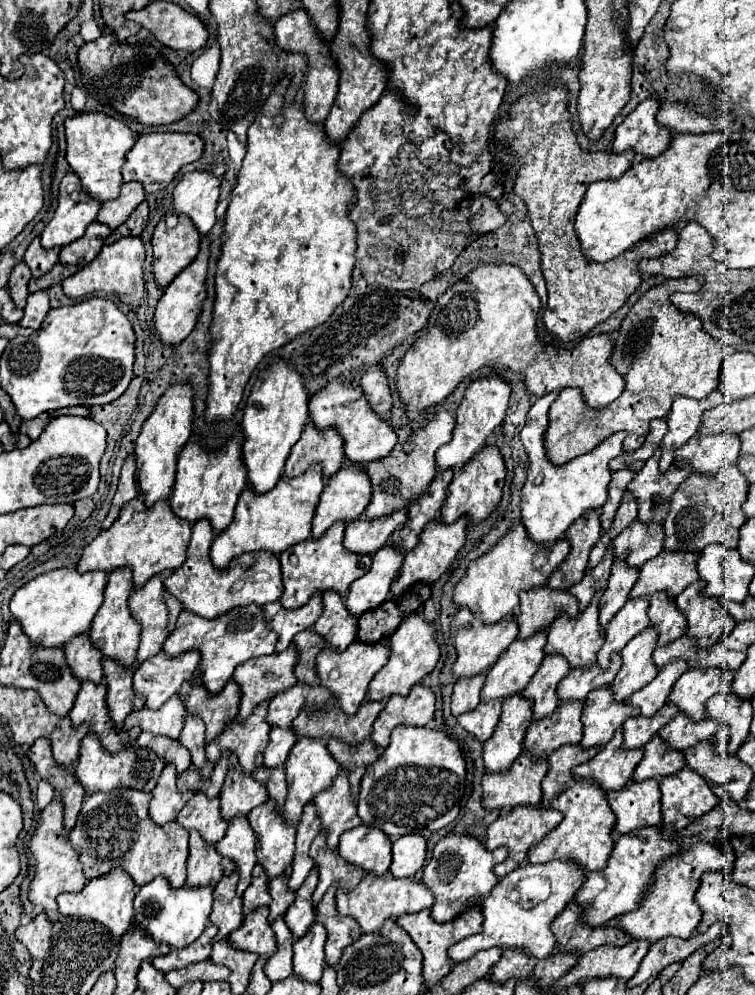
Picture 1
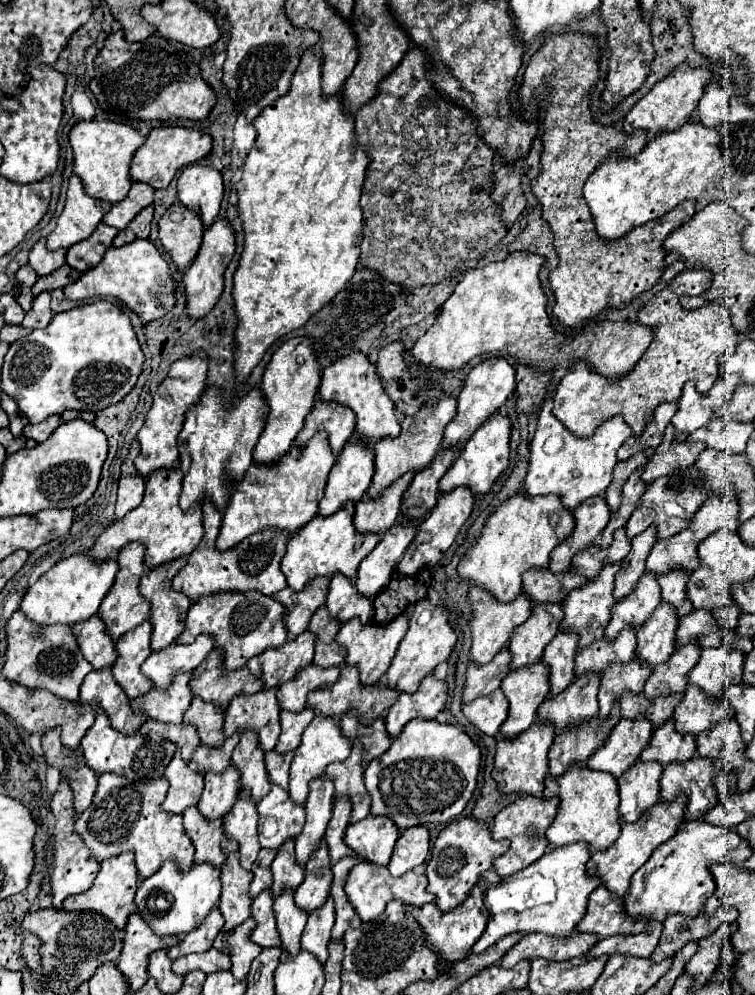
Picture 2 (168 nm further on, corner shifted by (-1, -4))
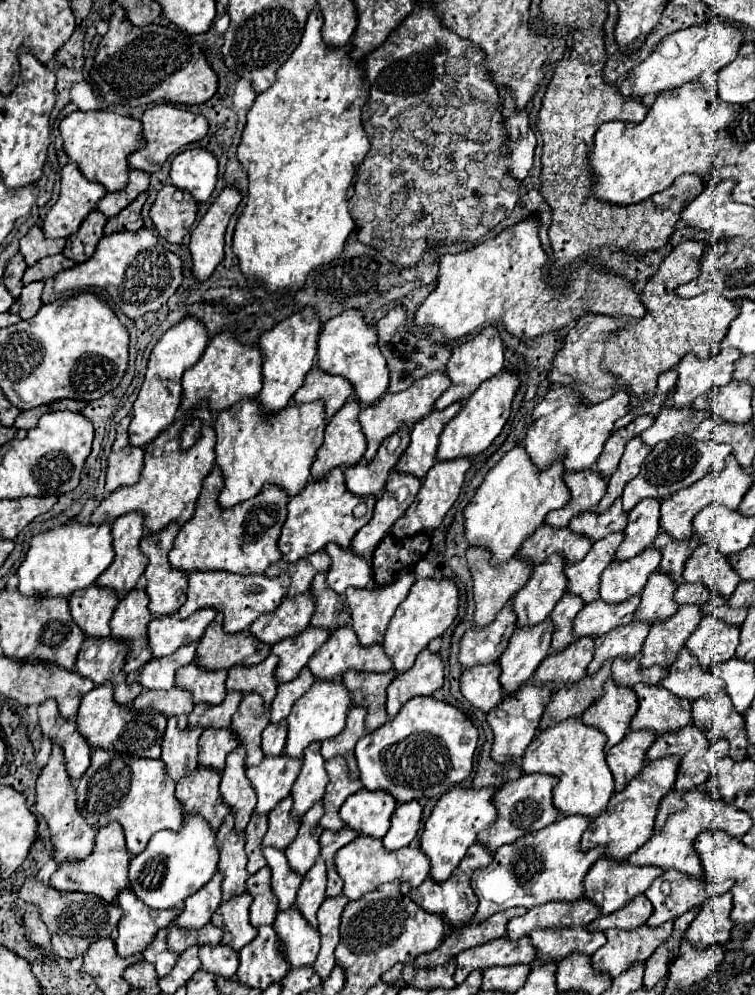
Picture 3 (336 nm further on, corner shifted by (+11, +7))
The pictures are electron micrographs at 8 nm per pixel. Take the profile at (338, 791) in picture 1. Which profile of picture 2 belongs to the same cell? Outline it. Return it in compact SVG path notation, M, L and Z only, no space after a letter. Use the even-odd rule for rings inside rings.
M353 742L353 750L349 754L347 760L339 762L339 764L331 764L331 768L327 768L327 778L333 780L335 786L335 800L339 798L347 798L353 806L351 812L351 820L349 824L355 824L363 818L369 816L369 808L371 808L371 798L367 796L365 784L363 784L363 768L361 768L361 742Z

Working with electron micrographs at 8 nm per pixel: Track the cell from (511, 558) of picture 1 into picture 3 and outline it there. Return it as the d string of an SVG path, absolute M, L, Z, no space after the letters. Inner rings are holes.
M525 445L513 447L501 457L501 461L487 471L481 487L465 507L465 537L469 545L487 547L493 553L493 565L511 559L529 533L545 521L545 515L563 507L569 501L569 489L565 487L565 468L560 459L553 461L545 471L539 471L527 457Z

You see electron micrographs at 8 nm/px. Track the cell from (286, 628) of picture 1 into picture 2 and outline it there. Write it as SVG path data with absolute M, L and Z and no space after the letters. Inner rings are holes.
M319 576L319 580L311 580L311 584L307 584L305 592L291 592L289 588L285 588L273 596L285 606L283 624L287 628L287 640L295 640L301 632L307 630L307 624L315 610L325 604L327 588L329 580L323 580L323 576Z

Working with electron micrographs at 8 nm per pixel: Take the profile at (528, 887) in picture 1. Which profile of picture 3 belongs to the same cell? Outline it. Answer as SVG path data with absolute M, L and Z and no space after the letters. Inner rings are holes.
M561 817L545 829L527 833L515 843L507 843L495 851L495 859L487 869L475 873L473 889L479 899L475 921L483 921L501 909L535 907L547 901L577 901L583 897L583 879L591 865L605 853L607 847L589 851L579 849L579 841L591 817Z

